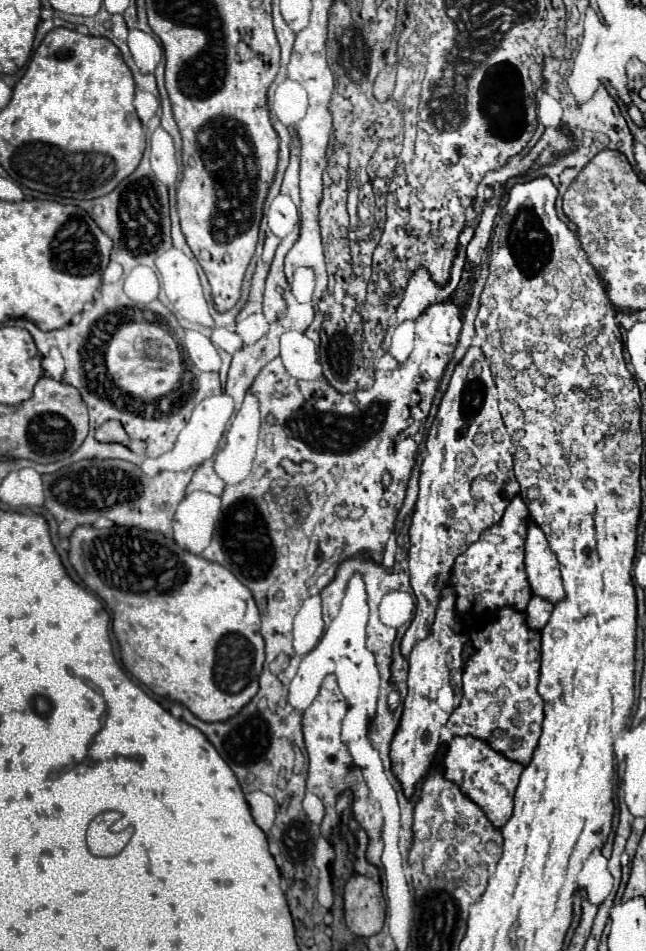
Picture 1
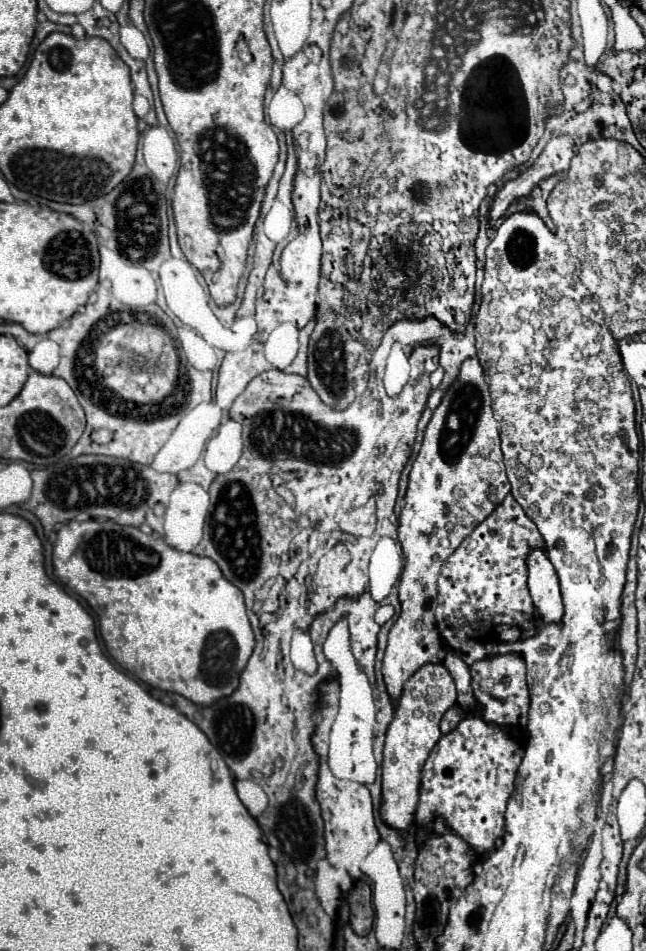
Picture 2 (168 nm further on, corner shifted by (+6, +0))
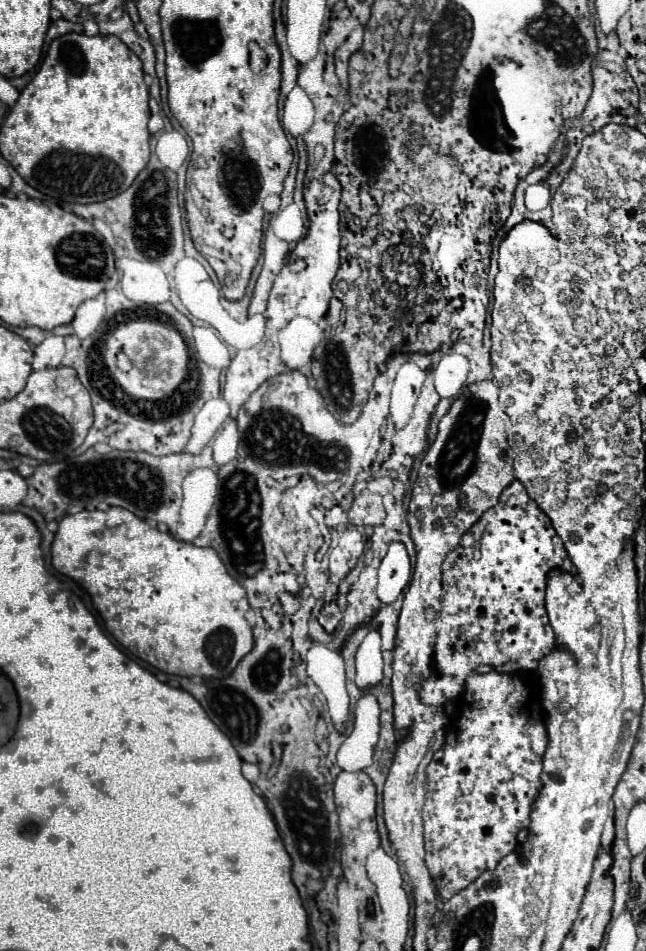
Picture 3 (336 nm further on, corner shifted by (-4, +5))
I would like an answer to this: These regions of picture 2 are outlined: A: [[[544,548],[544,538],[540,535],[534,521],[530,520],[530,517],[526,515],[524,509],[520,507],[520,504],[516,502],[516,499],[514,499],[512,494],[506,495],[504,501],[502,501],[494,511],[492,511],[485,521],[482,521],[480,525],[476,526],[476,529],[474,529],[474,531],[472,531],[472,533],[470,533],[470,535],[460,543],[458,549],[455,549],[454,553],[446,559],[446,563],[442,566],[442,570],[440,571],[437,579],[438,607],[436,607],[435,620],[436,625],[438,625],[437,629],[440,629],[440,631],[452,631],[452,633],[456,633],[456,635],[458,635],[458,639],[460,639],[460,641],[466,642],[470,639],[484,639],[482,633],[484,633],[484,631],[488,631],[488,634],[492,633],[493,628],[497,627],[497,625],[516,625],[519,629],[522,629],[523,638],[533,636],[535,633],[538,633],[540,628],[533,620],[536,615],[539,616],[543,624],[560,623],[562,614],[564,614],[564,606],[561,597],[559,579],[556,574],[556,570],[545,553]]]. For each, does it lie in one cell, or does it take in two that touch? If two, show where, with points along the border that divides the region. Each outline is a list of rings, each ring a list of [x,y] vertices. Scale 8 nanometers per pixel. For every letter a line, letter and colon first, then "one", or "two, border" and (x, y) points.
A: two, border (543, 549), (541, 547), (534, 548), (525, 558), (526, 583), (536, 614)

